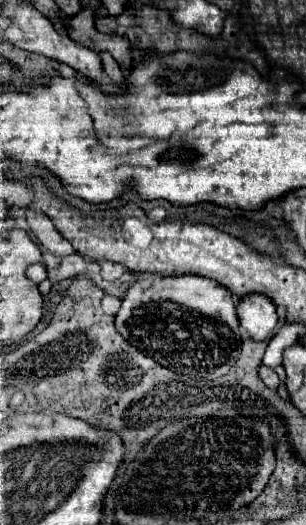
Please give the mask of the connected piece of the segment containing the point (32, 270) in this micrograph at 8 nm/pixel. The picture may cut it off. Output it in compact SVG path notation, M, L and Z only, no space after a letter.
M32 264L32 266L26 270L26 278L30 278L34 284L40 284L42 280L46 280L48 274L46 274L44 264Z

